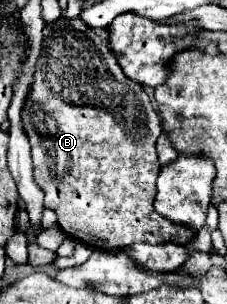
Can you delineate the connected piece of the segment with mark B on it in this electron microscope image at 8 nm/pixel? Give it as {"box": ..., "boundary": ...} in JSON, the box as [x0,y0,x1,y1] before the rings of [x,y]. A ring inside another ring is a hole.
{"box":[23,17,195,249],"boundary":[[[59,17],[55,23],[45,25],[43,29],[43,53],[39,53],[39,61],[35,65],[35,81],[31,83],[31,93],[27,95],[27,101],[23,105],[23,129],[27,133],[27,139],[31,143],[31,155],[33,155],[33,175],[37,185],[45,191],[45,207],[53,209],[59,219],[59,227],[71,235],[77,237],[79,241],[87,243],[93,249],[125,249],[135,243],[149,243],[149,245],[165,245],[165,243],[175,243],[175,245],[187,245],[189,241],[195,239],[195,233],[187,225],[179,225],[173,221],[167,221],[163,215],[155,213],[153,201],[155,201],[155,179],[159,175],[159,159],[157,159],[157,137],[161,135],[161,119],[153,109],[151,97],[145,93],[145,89],[137,83],[131,81],[121,69],[119,63],[115,61],[115,53],[111,53],[107,29],[91,29],[89,25],[83,25],[81,17],[67,19]]]}

